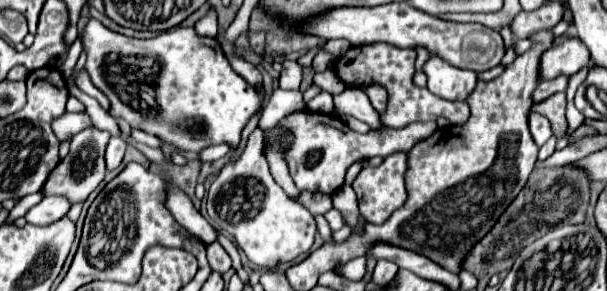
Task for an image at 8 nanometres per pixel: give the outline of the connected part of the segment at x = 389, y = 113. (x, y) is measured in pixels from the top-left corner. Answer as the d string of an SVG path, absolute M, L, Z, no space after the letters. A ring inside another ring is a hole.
M366 44L350 48L342 58L338 58L334 70L344 84L364 86L364 84L382 84L388 90L388 104L382 112L382 124L390 128L402 128L412 122L436 120L440 116L448 118L452 124L464 124L468 120L468 104L452 104L448 100L436 98L434 94L412 84L416 52L412 48L396 48L390 44Z

